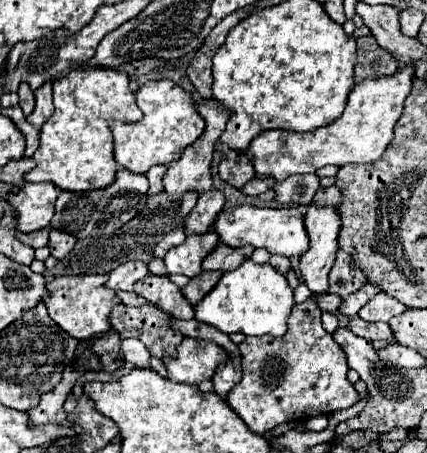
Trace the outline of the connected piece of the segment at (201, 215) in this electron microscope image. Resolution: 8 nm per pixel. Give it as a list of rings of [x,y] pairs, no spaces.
[[[212,189],[206,195],[200,195],[198,203],[194,205],[194,209],[188,213],[188,217],[184,221],[184,233],[186,235],[204,235],[210,229],[216,215],[222,211],[222,207],[224,207],[222,191]]]

